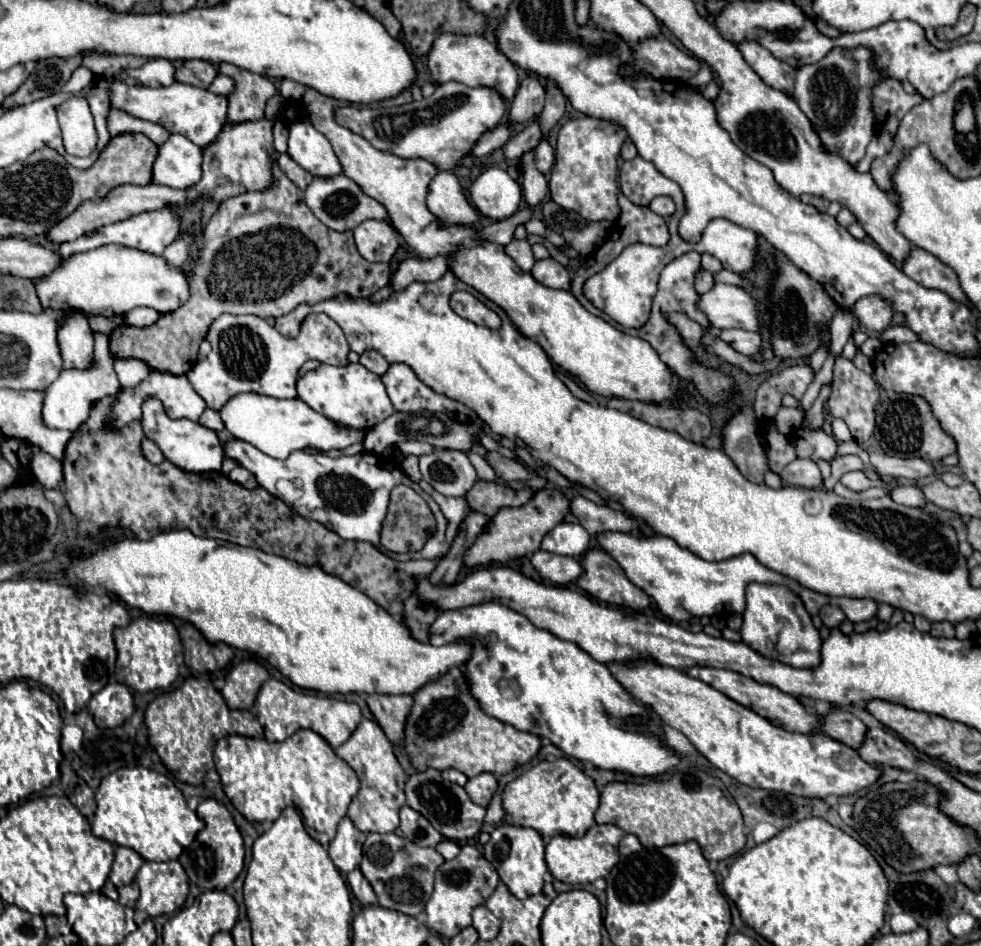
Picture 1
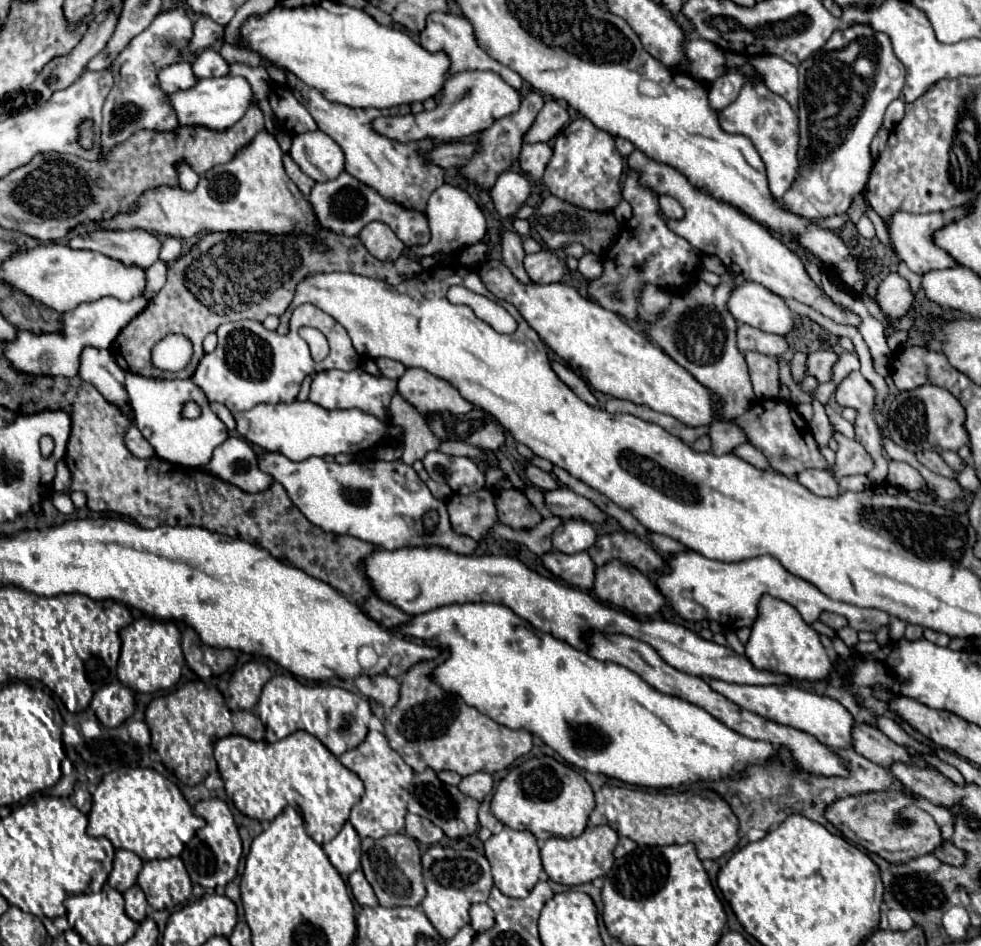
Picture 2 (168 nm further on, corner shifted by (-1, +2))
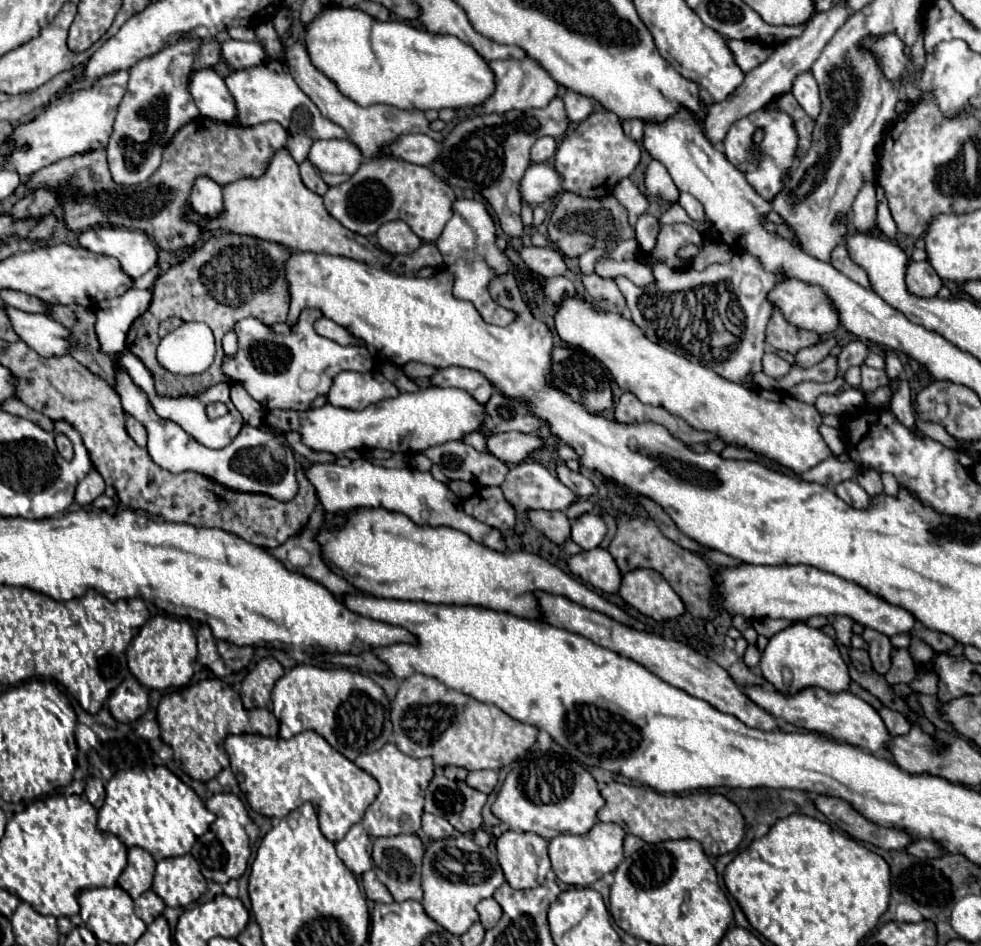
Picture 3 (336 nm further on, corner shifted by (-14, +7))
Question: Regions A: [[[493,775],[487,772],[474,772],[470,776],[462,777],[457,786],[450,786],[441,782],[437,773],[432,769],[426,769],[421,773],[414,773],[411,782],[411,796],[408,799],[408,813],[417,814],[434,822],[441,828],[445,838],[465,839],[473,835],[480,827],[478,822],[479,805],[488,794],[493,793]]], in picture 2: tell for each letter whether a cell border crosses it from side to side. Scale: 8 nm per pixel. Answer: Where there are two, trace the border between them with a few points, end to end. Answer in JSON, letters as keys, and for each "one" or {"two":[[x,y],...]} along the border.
{"A":{"two":[[457,786],[460,791],[473,797],[479,803]]}}

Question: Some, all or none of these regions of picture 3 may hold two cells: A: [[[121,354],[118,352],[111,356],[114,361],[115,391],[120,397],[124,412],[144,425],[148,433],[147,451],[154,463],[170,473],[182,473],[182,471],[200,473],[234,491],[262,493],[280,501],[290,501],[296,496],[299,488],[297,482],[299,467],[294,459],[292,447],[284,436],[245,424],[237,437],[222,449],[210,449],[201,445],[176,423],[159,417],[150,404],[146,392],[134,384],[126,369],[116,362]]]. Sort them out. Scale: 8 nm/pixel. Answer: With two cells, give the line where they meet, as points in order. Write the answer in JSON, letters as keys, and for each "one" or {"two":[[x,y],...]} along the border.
{"A":"one"}

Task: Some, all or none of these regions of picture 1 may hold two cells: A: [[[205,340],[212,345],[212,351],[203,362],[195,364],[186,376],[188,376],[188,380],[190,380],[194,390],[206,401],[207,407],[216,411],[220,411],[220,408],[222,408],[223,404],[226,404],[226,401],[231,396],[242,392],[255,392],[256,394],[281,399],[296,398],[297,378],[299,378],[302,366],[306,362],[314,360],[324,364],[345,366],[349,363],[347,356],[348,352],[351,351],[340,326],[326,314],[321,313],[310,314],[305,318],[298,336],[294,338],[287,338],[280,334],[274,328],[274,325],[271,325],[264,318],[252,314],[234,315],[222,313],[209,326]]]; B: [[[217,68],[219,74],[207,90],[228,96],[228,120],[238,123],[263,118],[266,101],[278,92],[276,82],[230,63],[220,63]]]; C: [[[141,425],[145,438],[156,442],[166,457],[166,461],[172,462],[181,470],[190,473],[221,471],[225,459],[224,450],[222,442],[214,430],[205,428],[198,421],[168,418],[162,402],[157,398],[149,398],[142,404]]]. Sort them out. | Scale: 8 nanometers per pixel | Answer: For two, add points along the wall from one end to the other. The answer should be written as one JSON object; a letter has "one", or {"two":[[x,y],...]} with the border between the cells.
{"A":"one","B":{"two":[[219,74],[225,74],[233,81],[233,90],[228,96]]},"C":"one"}

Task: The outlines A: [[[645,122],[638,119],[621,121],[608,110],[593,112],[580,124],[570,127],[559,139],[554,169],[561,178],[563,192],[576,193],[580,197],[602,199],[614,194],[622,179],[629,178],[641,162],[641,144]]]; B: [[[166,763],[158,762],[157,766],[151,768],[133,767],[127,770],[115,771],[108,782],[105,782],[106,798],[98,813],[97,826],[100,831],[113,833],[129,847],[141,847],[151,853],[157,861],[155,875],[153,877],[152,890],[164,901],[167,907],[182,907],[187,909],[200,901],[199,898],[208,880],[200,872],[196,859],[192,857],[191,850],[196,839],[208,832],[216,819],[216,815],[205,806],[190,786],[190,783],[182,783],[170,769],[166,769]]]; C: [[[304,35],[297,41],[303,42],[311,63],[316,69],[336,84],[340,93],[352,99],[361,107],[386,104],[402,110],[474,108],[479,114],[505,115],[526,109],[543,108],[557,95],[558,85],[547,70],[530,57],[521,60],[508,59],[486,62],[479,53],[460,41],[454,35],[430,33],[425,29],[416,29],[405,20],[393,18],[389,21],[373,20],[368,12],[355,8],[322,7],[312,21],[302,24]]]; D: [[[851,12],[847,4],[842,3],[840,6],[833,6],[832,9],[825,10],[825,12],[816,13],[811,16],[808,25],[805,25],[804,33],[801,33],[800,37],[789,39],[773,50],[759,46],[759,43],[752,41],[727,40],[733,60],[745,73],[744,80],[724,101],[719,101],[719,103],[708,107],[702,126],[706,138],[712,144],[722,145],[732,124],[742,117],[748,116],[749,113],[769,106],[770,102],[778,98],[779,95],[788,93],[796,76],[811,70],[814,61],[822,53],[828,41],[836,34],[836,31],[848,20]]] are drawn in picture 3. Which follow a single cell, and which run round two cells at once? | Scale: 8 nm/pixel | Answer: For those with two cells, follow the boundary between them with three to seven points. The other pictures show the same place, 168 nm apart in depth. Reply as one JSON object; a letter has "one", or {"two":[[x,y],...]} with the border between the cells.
{"A":{"two":[[621,121],[622,130],[639,143]]},"B":{"two":[[190,853],[164,857],[157,862]]},"C":{"two":[[489,62],[488,66],[494,77],[493,91],[476,109]]},"D":{"two":[[773,50],[762,62],[745,74]]}}

